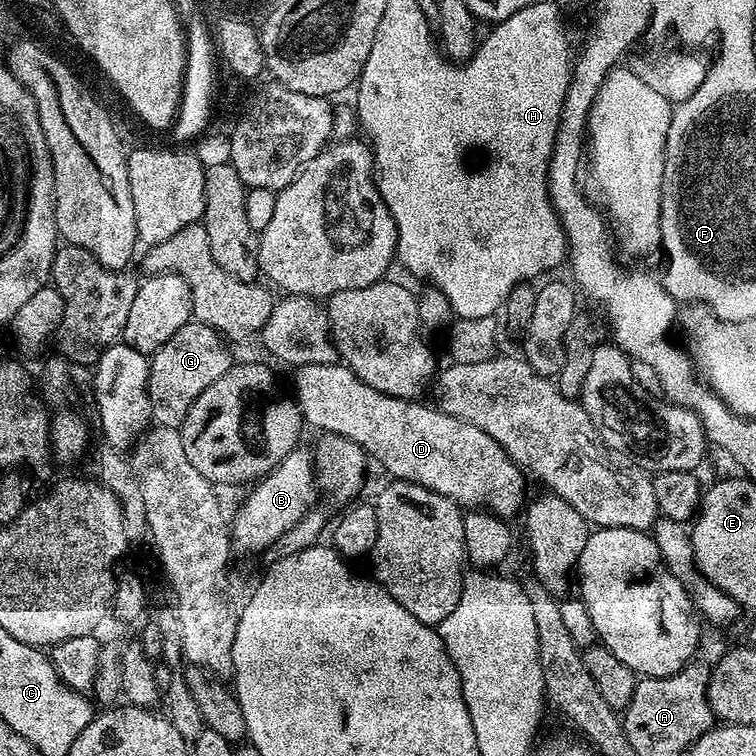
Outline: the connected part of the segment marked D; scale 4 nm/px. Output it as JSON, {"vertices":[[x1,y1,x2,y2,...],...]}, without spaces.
{"vertices":[[304,362,296,372,296,392,294,399,300,407,300,414,305,425,310,429,317,428,328,436,340,436,351,444,357,444,361,453,373,456,386,471,389,477,406,482,415,482,450,498,464,510,483,510,495,516,512,518,525,507,524,496,525,473,514,461,486,434,486,430,478,430,470,422,462,422,462,418,454,418,440,411,435,406,420,404,419,399,403,400,374,390,374,386,366,386,362,378,358,378,348,365,343,362,325,364,323,362]]}

